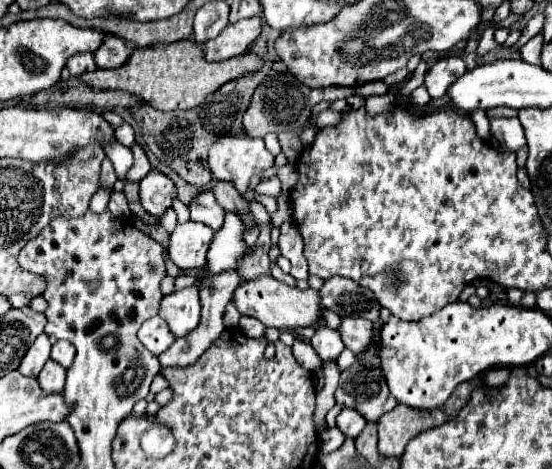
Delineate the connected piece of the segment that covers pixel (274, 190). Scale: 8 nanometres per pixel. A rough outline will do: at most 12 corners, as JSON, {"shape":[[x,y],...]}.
{"shape":[[274,176],[263,179],[254,191],[257,195],[278,197],[281,183]]}

